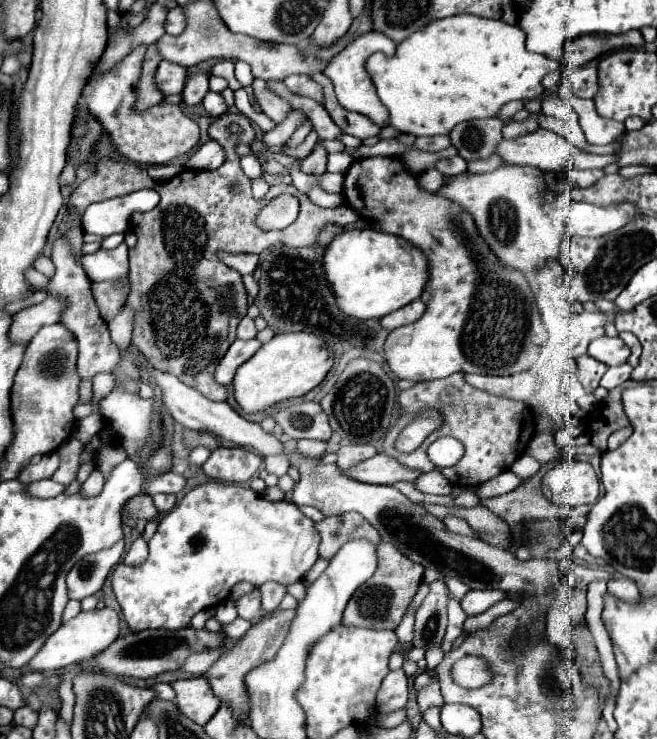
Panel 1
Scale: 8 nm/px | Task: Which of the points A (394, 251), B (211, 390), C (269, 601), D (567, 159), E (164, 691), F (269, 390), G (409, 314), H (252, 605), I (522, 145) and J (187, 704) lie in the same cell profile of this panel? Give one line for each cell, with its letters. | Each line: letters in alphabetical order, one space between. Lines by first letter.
A
B
C
D I
E
F
G
H
J

